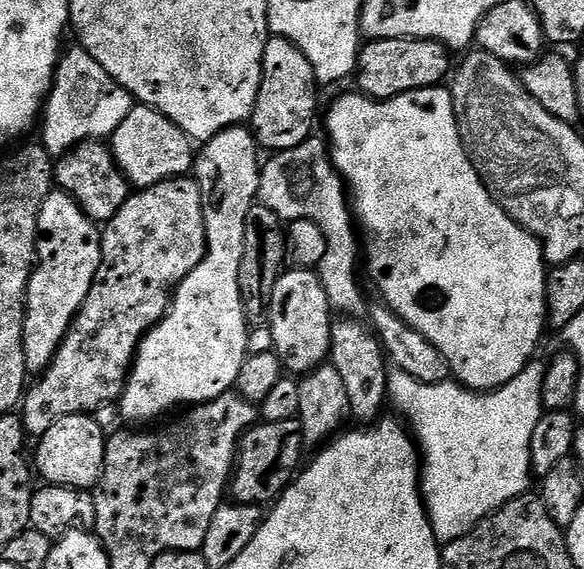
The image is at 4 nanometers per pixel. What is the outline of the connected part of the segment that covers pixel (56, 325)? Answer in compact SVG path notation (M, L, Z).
M52 190L49 198L45 198L45 206L41 206L39 215L39 250L38 263L35 273L27 287L27 309L23 323L23 349L25 350L25 366L28 373L42 374L53 362L61 342L66 338L75 316L81 310L89 290L93 286L93 278L97 270L103 265L103 242L100 229L96 221L91 220L83 213L81 206L71 196Z

